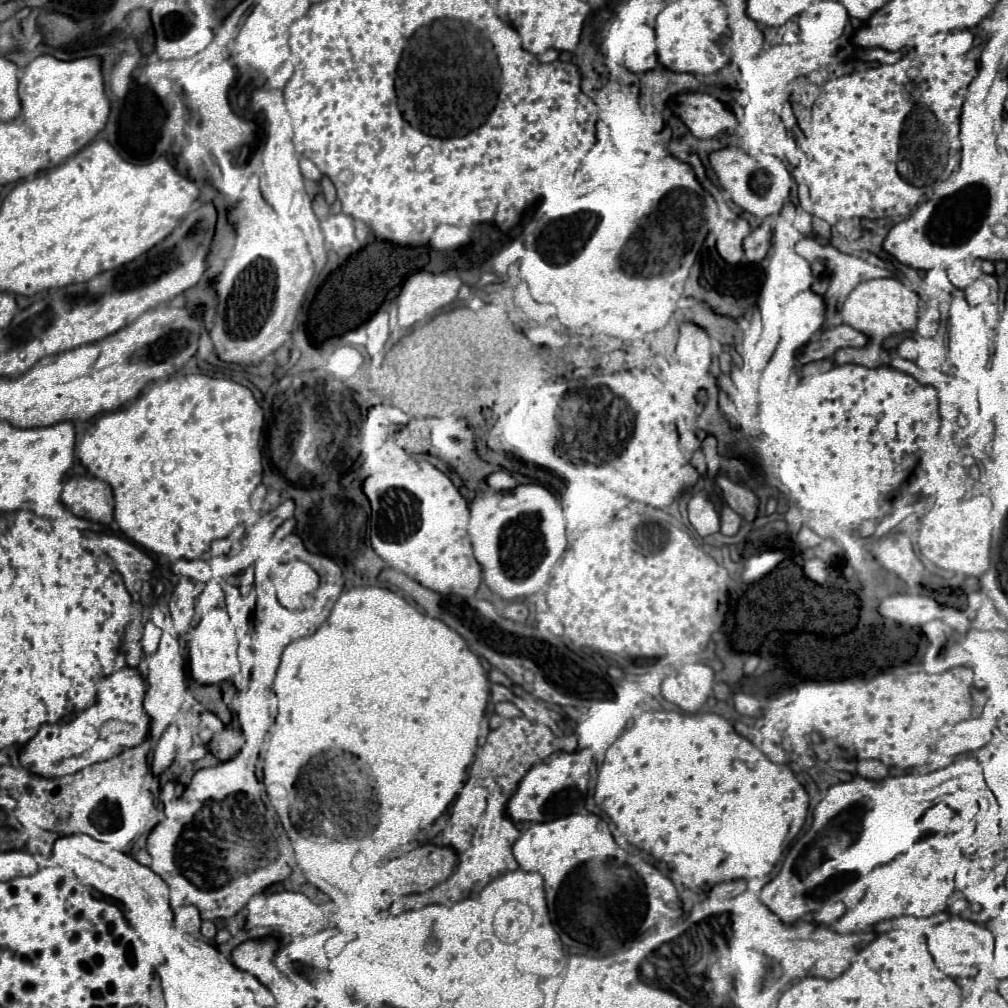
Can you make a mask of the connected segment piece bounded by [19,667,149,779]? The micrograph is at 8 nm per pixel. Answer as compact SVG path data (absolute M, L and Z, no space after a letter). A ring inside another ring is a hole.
M124 667L97 682L97 701L64 723L41 725L35 737L19 751L19 763L29 773L55 779L75 773L97 761L105 761L123 747L135 747L149 735L149 717L143 711L145 681L138 668ZM91 727L91 729L87 729Z

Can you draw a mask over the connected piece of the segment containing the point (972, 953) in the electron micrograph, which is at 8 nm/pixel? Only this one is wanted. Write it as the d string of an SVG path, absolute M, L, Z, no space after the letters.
M953 915L949 919L945 919L943 923L939 923L929 935L927 935L927 945L929 945L929 951L937 963L937 967L957 979L957 977L975 977L979 973L979 965L989 959L993 961L993 951L995 951L995 937L993 933L983 927L983 925L977 925L975 921L967 921L959 915Z

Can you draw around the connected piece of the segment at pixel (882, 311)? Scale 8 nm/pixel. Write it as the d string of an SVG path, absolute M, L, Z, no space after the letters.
M871 279L871 281L859 283L851 291L851 295L847 297L847 301L841 309L843 323L861 331L863 335L867 335L867 339L879 341L879 343L883 343L891 335L913 331L917 325L917 315L919 315L917 293L909 291L897 279Z

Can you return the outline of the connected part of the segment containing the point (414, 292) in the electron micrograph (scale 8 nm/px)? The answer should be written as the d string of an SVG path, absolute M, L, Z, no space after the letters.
M419 271L407 277L397 295L399 325L411 327L429 313L455 301L463 281L451 273Z

